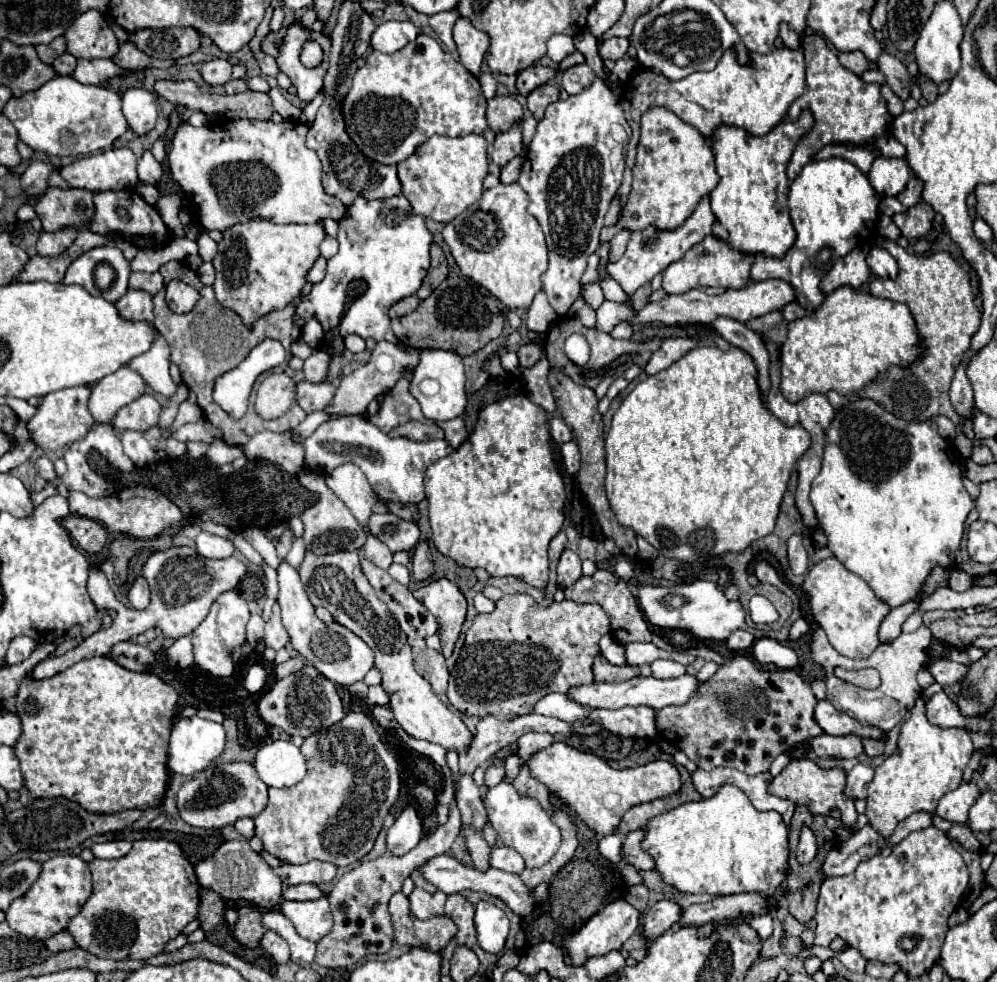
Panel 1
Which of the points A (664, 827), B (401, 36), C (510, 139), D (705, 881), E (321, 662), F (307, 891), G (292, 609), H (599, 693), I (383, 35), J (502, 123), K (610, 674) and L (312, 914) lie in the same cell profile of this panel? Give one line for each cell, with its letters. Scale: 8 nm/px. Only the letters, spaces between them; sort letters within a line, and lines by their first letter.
A D
B I
C
E G
F
H
J
K
L

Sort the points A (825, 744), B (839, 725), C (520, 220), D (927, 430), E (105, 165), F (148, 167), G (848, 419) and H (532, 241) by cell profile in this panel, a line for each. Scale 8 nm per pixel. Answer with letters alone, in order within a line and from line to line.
A
B
C H
D G
E
F

